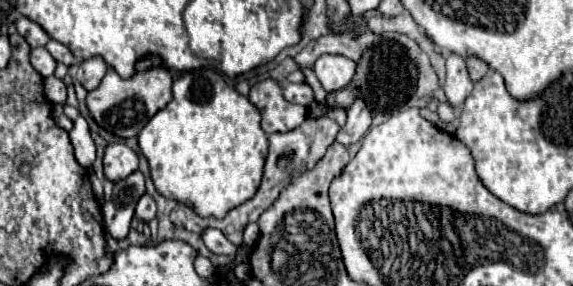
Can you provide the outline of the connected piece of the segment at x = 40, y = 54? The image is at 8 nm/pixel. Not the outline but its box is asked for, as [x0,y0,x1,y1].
[31,48,57,76]

